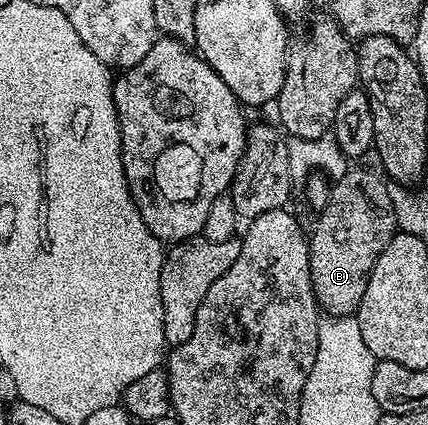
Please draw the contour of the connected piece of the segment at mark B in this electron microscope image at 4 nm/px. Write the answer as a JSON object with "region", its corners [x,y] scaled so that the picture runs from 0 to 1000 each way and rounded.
{"region":[[[820,395],[801,416],[787,419],[764,482],[741,504],[734,541],[720,548],[734,699],[764,739],[785,746],[834,739],[869,628],[879,609],[888,609],[888,591],[897,591],[932,546],[911,466],[914,438],[876,407]]]}

